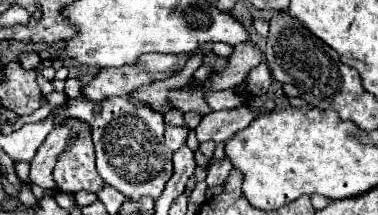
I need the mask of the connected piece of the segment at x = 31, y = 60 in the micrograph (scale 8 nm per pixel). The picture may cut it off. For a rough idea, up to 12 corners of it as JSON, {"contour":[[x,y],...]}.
{"contour":[[24,52],[18,62],[24,70],[40,64],[36,52]]}

